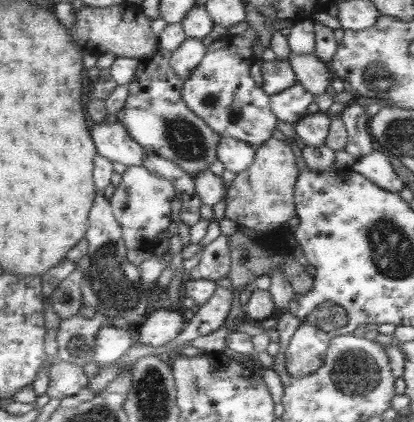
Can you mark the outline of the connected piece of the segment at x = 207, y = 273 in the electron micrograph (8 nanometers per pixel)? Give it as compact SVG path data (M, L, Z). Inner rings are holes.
M221 234L214 242L204 247L200 255L200 262L196 264L196 268L192 268L186 274L186 278L211 280L212 282L226 278L229 275L230 258L228 238Z

